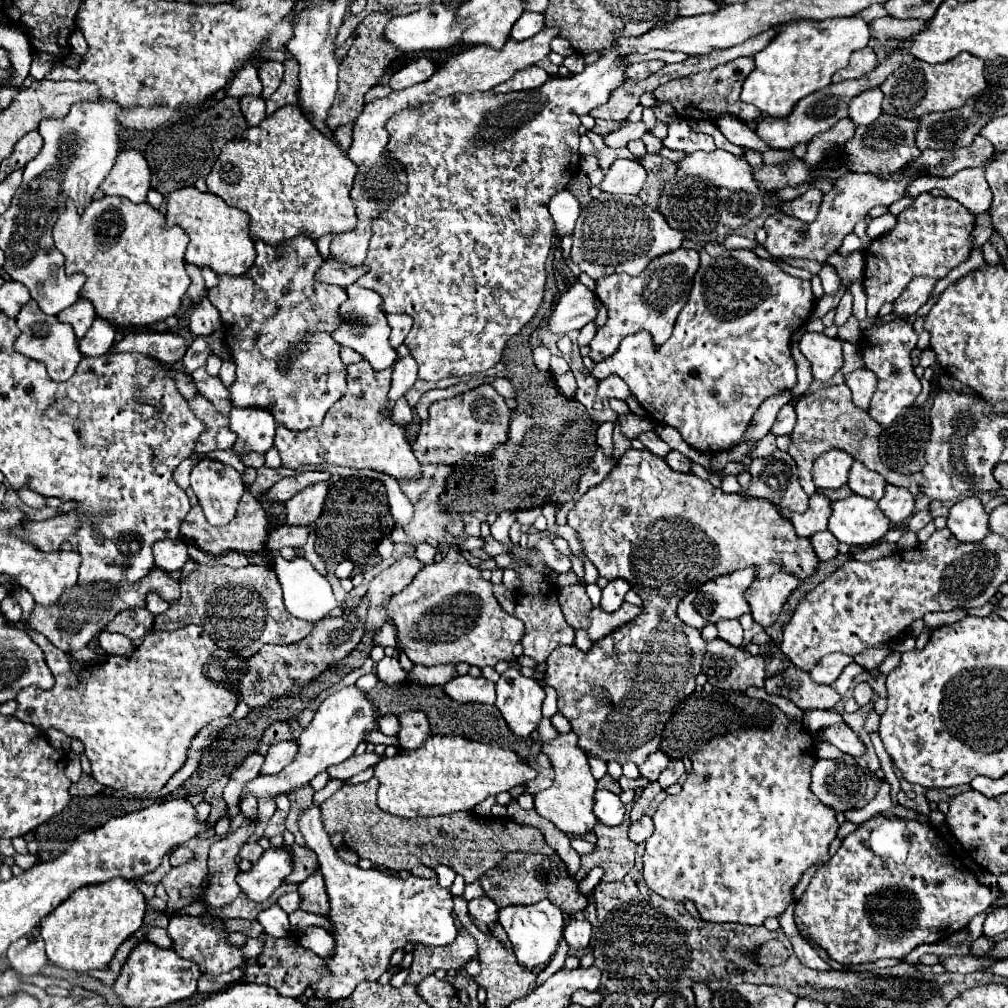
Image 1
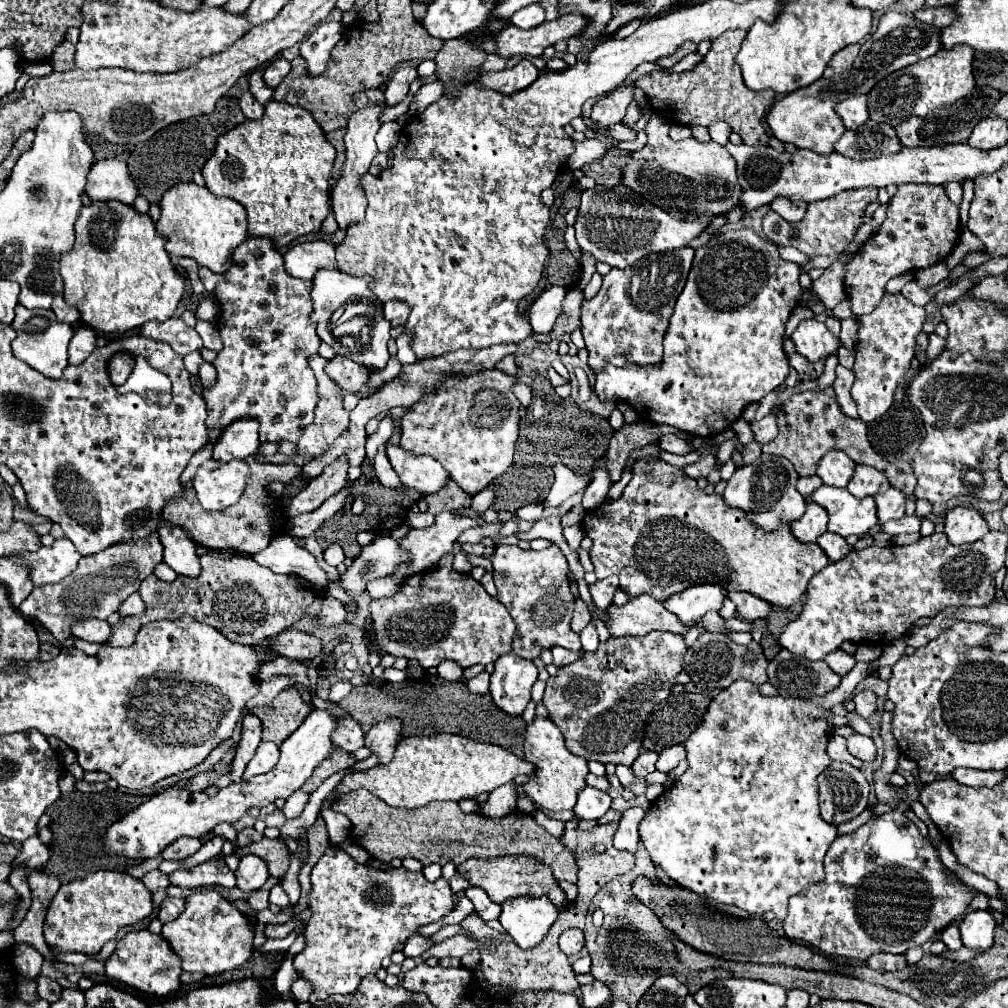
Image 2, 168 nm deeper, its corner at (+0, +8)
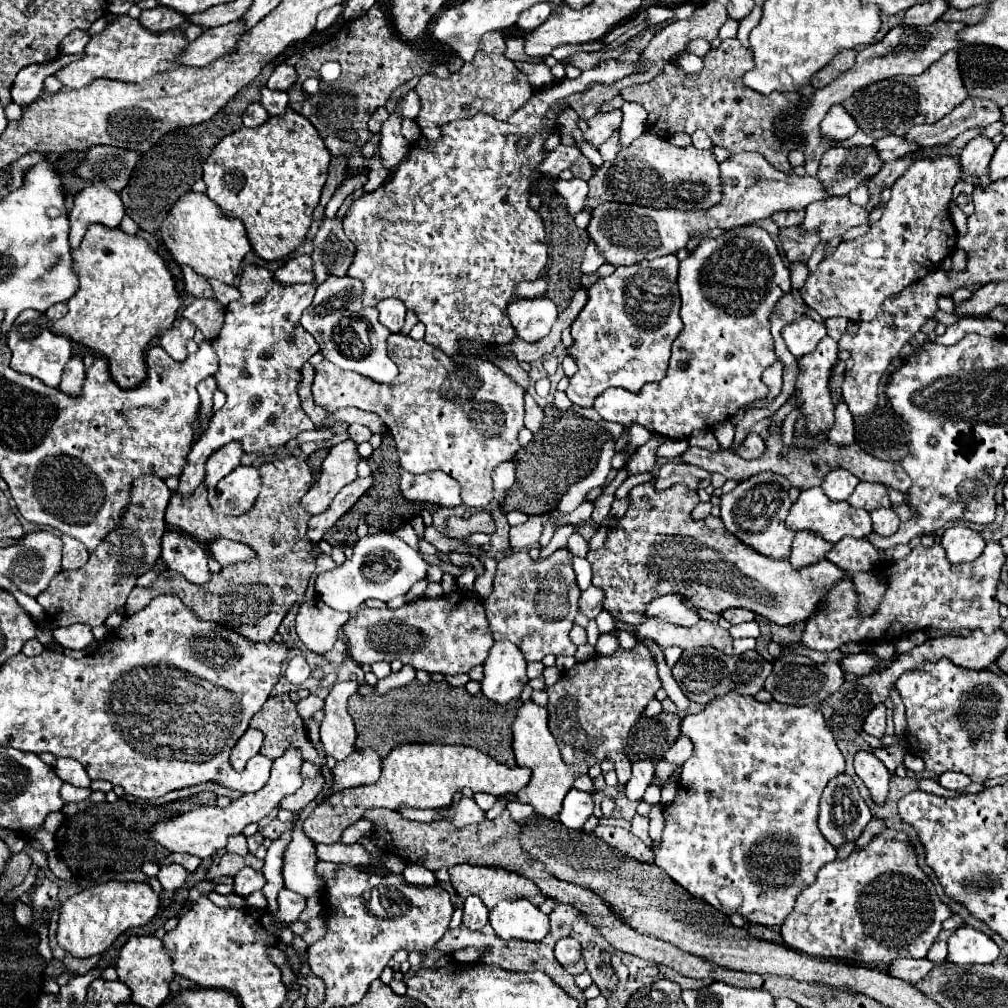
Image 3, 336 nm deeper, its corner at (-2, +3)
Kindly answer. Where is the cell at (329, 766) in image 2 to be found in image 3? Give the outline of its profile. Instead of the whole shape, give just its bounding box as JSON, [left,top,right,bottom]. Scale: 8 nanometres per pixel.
[279,761,325,811]

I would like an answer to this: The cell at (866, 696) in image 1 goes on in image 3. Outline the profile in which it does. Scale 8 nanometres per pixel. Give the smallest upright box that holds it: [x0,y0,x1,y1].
[863,703,885,737]

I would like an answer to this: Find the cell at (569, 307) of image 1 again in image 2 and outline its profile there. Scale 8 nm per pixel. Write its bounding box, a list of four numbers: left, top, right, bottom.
[529,286,569,334]

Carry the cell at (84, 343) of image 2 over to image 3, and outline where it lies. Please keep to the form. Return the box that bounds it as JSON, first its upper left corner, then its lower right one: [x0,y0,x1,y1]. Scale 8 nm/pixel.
[59,357,85,397]

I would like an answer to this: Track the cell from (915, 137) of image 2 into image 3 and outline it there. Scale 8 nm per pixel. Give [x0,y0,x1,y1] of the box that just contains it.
[873,135,917,163]

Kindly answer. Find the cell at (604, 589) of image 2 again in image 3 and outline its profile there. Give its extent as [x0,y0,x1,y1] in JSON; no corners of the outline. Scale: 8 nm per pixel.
[579,585,603,619]

